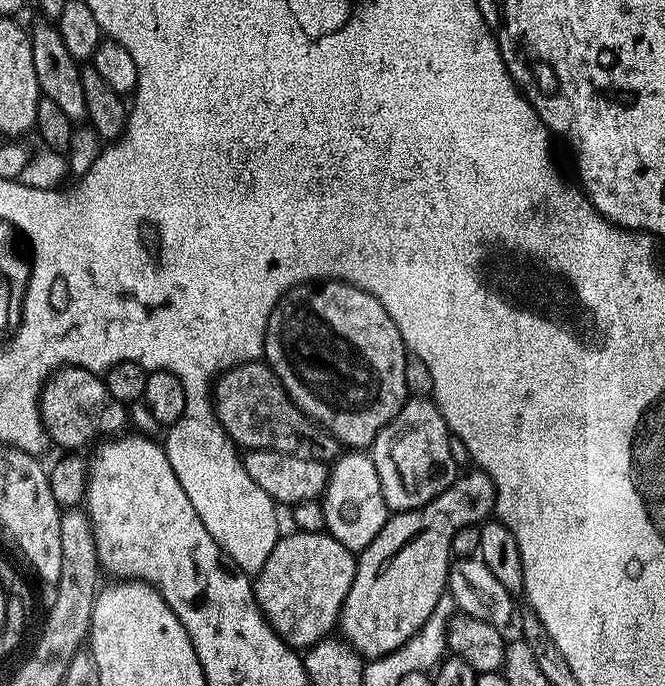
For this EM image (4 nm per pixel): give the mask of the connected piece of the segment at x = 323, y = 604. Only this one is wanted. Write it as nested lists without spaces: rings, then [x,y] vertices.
[[[327,531],[289,532],[289,536],[281,535],[276,541],[270,558],[266,558],[266,566],[255,573],[252,589],[269,626],[291,648],[307,650],[339,625],[346,594],[354,586],[358,556]]]

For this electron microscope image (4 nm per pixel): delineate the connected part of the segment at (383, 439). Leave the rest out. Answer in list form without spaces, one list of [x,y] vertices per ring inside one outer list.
[[[408,398],[400,413],[377,434],[370,455],[382,482],[382,494],[393,513],[421,508],[454,483],[458,467],[450,456],[448,423],[432,398]]]

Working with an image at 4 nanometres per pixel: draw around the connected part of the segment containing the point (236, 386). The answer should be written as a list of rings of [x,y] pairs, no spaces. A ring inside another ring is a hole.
[[[260,360],[239,364],[220,373],[212,390],[212,405],[216,408],[218,422],[222,422],[232,443],[241,449],[274,450],[325,462],[341,455],[340,441],[300,410],[288,397],[287,390],[271,367]]]

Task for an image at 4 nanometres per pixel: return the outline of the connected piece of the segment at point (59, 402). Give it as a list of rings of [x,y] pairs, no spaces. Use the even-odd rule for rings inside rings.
[[[65,366],[56,369],[40,390],[40,421],[53,445],[62,450],[82,450],[88,443],[123,433],[128,424],[129,409],[114,394],[97,373],[85,368]]]

